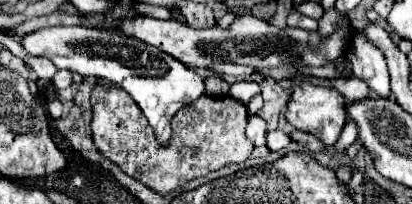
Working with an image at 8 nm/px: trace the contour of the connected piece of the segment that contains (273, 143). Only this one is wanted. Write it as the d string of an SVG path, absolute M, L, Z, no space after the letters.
M272 130L266 134L266 146L274 152L288 148L288 144L290 144L290 136L286 136L282 130Z

